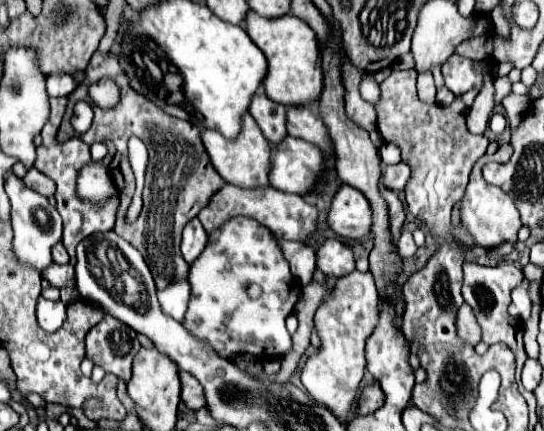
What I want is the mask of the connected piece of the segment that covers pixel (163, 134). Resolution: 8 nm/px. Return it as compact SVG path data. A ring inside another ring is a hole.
M97 51L91 57L89 67L85 69L85 81L68 96L66 111L57 133L59 142L63 143L67 139L75 137L75 131L71 127L71 110L76 101L91 103L91 99L87 95L87 85L99 81L101 77L111 77L117 81L117 85L121 87L121 101L117 107L107 109L107 111L93 105L93 113L95 113L93 125L83 135L79 135L79 139L83 139L87 145L91 145L95 141L103 141L103 139L111 139L115 143L117 153L109 165L109 173L113 177L113 183L117 185L119 197L121 197L121 205L119 205L117 213L127 211L127 207L131 203L131 193L135 189L129 161L125 161L127 141L131 135L137 135L149 147L149 169L145 173L141 217L133 225L125 225L123 219L117 219L115 233L119 237L127 239L145 257L145 263L151 269L157 289L165 289L169 283L185 279L189 273L189 265L185 263L185 259L181 257L181 251L179 251L181 231L183 231L185 223L191 221L193 217L197 217L197 213L203 207L207 207L211 197L225 185L225 181L219 177L219 173L215 173L215 169L209 161L209 155L201 141L201 131L187 121L181 121L181 119L175 119L175 117L163 113L153 101L149 101L147 97L143 97L135 89L131 89L129 79L119 65L119 57L113 53Z

